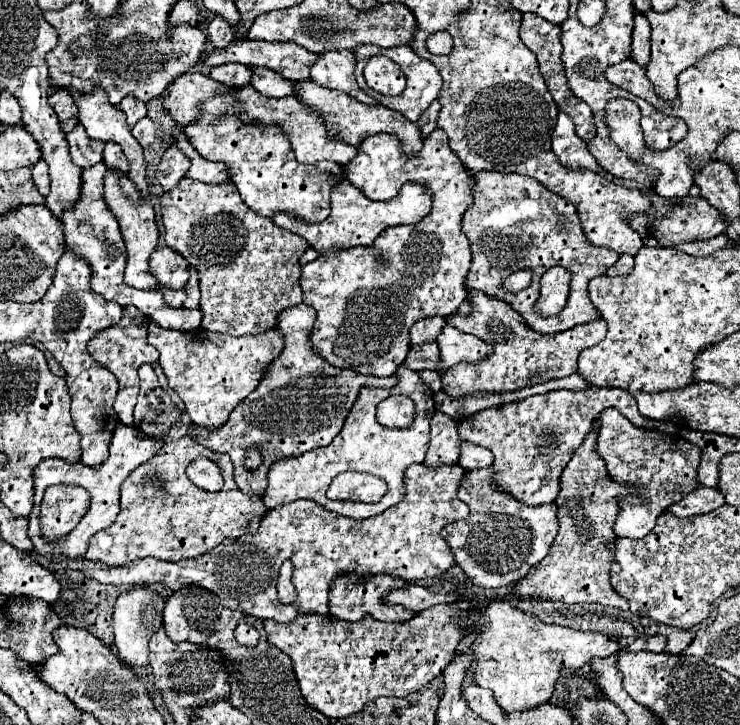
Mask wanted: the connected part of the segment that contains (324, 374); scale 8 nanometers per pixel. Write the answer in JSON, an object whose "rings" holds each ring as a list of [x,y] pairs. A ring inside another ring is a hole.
{"rings":[[[308,304],[286,308],[286,312],[278,316],[276,324],[284,334],[284,348],[278,358],[270,362],[270,368],[266,368],[266,376],[260,380],[258,388],[246,400],[242,400],[234,412],[230,412],[230,420],[226,420],[222,428],[212,430],[190,424],[190,432],[194,432],[194,440],[198,440],[198,444],[216,452],[230,454],[236,468],[234,480],[242,492],[264,494],[266,472],[274,460],[282,456],[300,456],[312,448],[328,446],[340,432],[344,418],[348,416],[348,410],[362,386],[390,388],[396,382],[394,378],[376,378],[358,374],[354,370],[340,370],[324,362],[310,348],[310,330],[314,320],[316,312]],[[254,446],[262,450],[262,464],[256,470],[248,470],[242,466],[242,462],[248,448]]]}

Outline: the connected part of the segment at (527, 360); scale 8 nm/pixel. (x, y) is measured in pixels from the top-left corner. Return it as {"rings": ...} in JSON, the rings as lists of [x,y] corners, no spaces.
{"rings":[[[468,290],[468,298],[462,302],[458,312],[448,318],[448,322],[462,332],[478,336],[486,344],[492,344],[492,354],[488,356],[488,360],[480,360],[478,364],[462,362],[448,368],[442,374],[442,392],[448,394],[452,400],[460,396],[470,396],[474,392],[490,392],[490,394],[516,392],[526,386],[544,384],[554,378],[570,376],[578,370],[576,368],[578,354],[584,348],[596,346],[606,336],[606,322],[602,318],[564,330],[560,332],[560,336],[538,334],[530,330],[520,320],[520,314],[514,312],[510,306],[474,290]]]}

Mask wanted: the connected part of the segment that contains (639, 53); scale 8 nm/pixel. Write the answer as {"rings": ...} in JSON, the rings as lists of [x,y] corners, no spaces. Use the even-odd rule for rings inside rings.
{"rings":[[[636,12],[634,16],[634,32],[632,32],[632,56],[636,64],[648,66],[650,62],[650,24],[644,14]]]}

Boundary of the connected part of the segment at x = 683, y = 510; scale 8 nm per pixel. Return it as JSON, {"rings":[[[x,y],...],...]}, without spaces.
{"rings":[[[700,486],[694,492],[690,492],[688,496],[684,496],[680,502],[674,502],[668,508],[668,514],[674,514],[678,518],[688,518],[688,516],[694,516],[694,514],[712,512],[714,508],[718,508],[722,504],[724,504],[722,492],[718,492],[716,488]]]}

